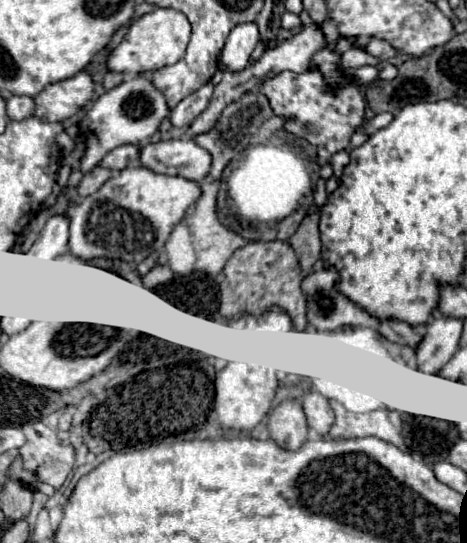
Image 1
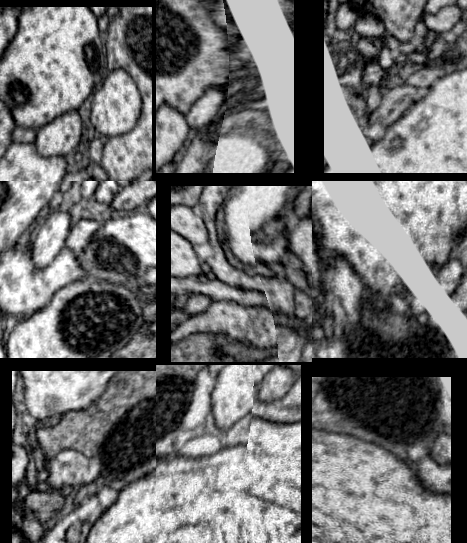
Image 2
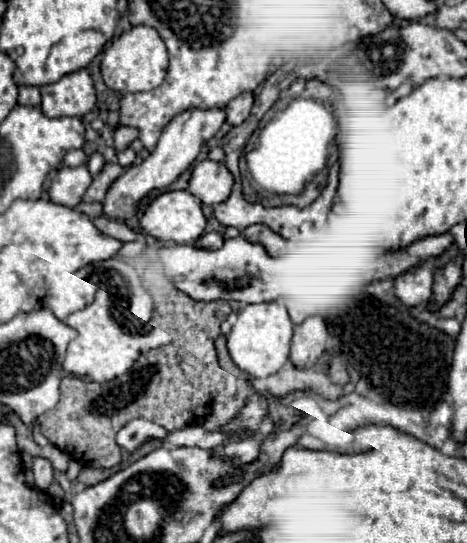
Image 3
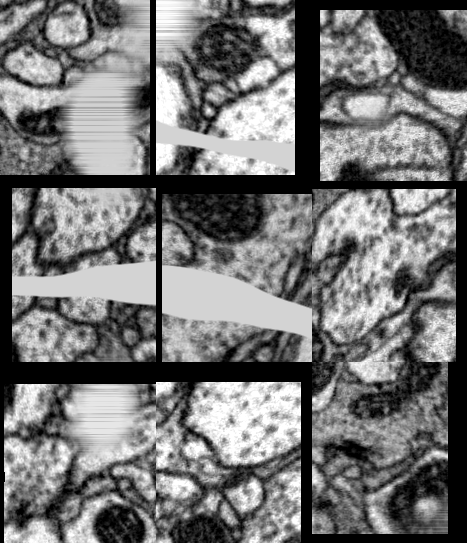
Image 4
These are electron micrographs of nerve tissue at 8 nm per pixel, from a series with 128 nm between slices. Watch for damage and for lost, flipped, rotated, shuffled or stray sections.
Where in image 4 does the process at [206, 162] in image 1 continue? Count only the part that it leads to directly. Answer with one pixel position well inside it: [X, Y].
[67, 26]

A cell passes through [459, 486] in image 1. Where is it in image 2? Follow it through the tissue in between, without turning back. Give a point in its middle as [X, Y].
[438, 480]

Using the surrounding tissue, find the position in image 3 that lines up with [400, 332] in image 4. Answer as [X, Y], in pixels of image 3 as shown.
[280, 490]

